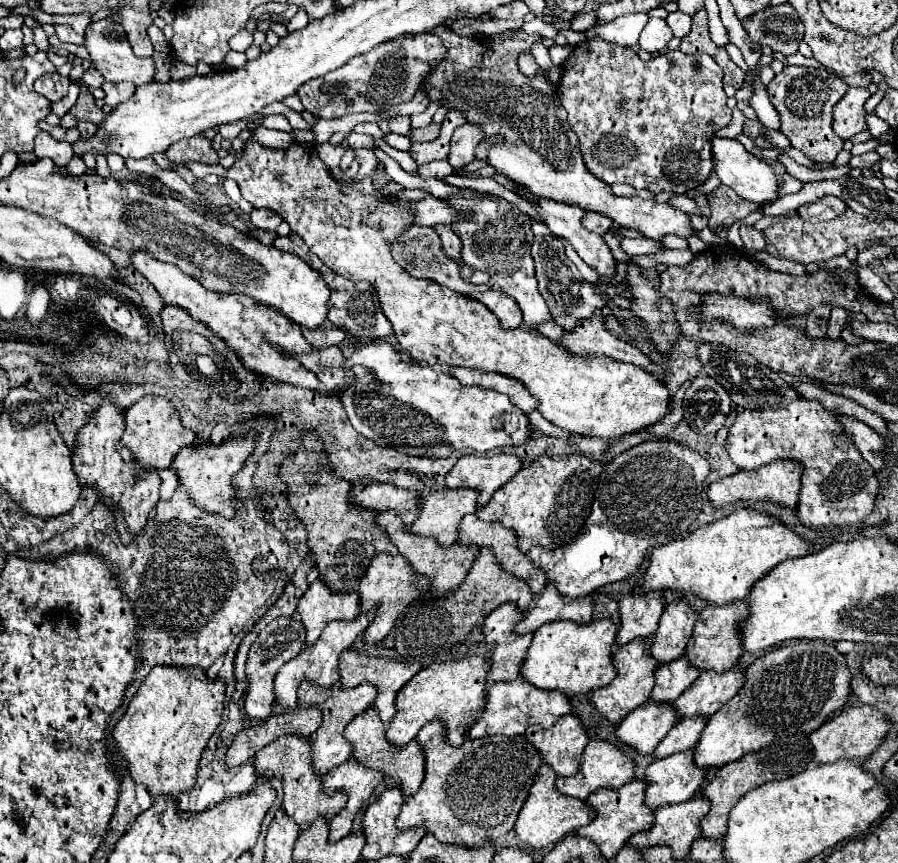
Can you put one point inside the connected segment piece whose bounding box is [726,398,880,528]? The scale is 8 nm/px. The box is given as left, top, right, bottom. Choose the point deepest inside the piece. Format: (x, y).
(838, 488)

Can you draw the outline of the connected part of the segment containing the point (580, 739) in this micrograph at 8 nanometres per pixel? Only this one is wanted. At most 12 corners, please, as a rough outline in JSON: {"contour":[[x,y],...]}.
{"contour":[[562,716],[526,740],[556,776],[574,776],[590,742],[580,720]]}

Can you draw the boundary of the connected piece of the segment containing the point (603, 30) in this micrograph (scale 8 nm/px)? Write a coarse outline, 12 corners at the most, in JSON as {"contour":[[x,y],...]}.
{"contour":[[626,14],[586,32],[610,42],[634,46],[648,14]]}

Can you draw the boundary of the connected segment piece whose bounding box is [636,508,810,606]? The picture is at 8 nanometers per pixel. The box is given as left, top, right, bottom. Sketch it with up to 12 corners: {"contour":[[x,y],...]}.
{"contour":[[740,508],[654,548],[636,590],[746,598],[806,544]]}

